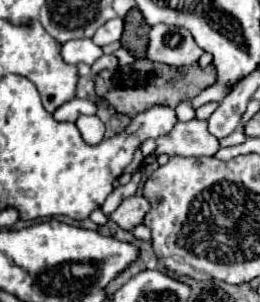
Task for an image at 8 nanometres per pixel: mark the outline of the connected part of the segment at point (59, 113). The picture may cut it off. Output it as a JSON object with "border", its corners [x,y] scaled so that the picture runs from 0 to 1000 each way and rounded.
{"border":[[[269,328],[246,348],[231,348],[208,368],[208,394],[215,401],[269,401],[285,407],[300,394],[300,381],[369,381],[369,348],[346,328]]]}

